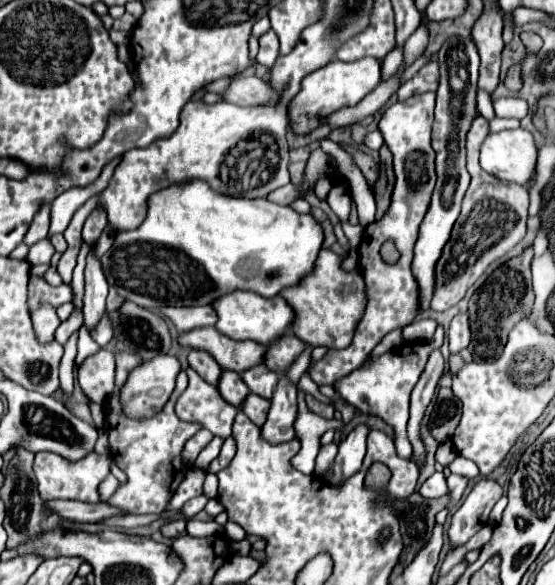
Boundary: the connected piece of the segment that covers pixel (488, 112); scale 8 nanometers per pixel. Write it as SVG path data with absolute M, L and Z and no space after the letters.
M484 90L477 91L477 108L479 113L487 120L494 118L494 113L491 95Z

